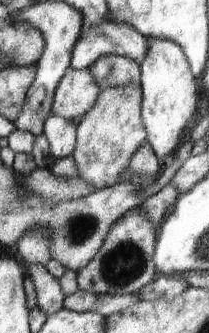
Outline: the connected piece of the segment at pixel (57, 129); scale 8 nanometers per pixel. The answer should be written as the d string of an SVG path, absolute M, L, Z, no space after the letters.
M55 115L46 121L45 135L50 142L51 154L57 159L74 155L78 142L78 124L76 120Z

